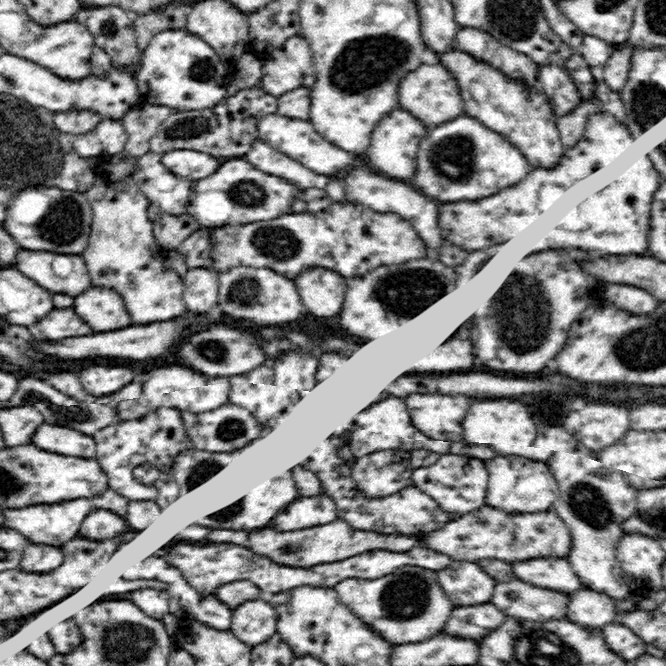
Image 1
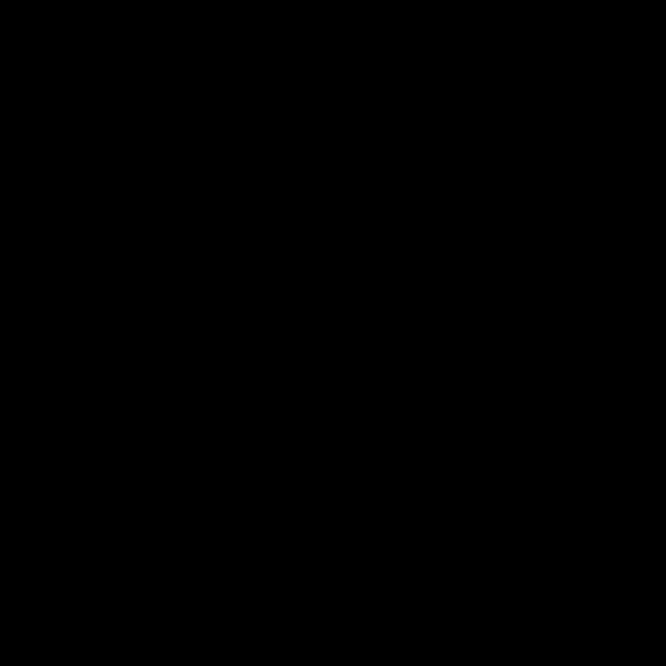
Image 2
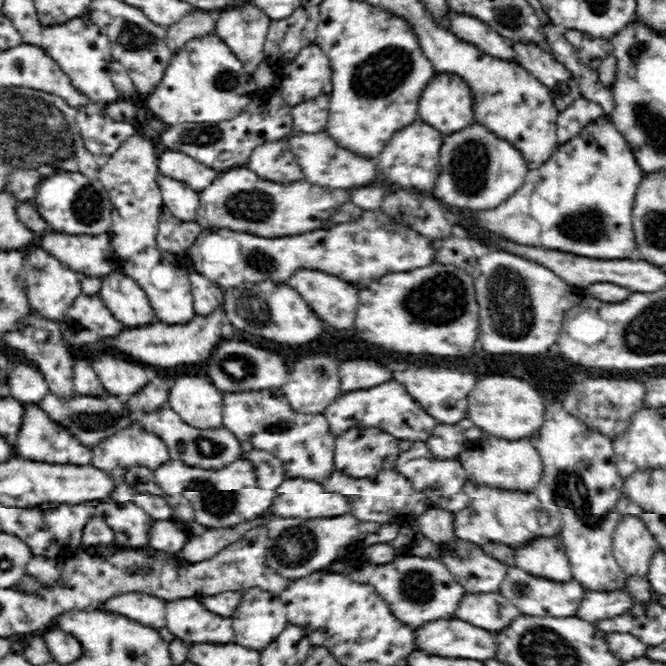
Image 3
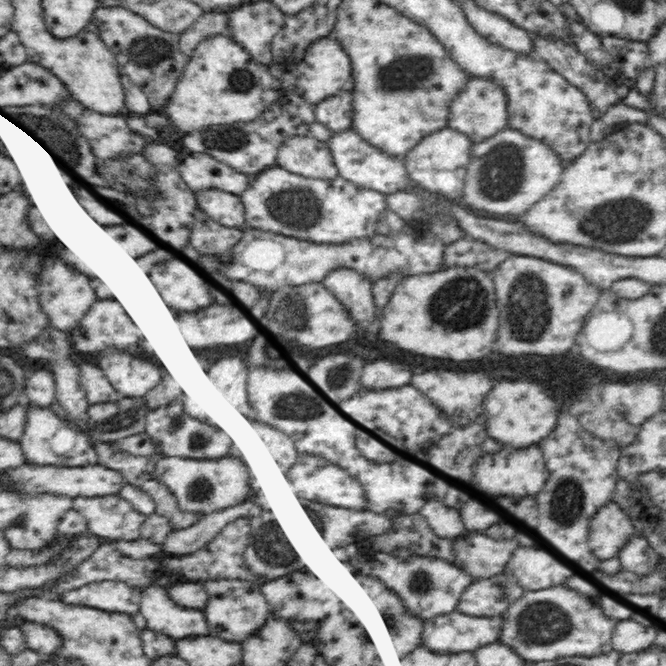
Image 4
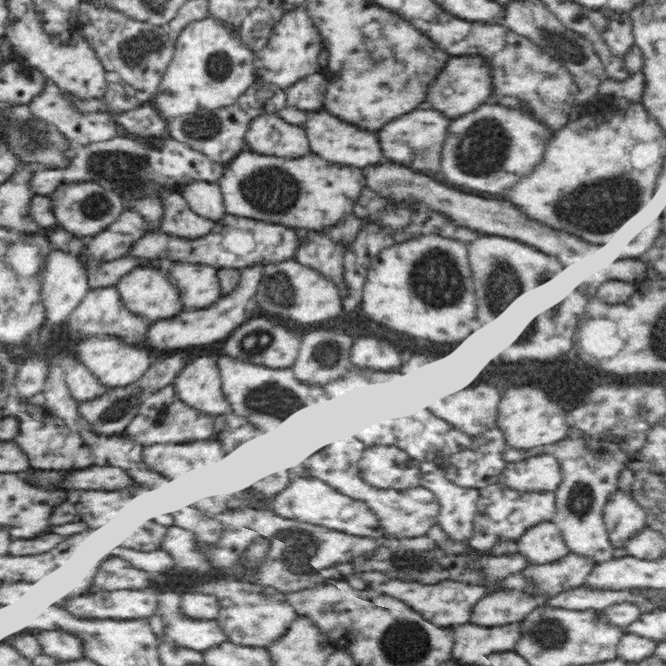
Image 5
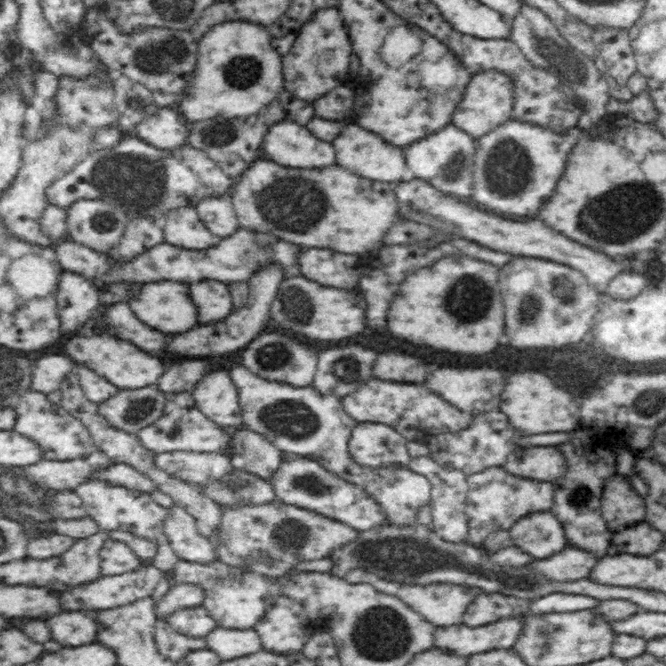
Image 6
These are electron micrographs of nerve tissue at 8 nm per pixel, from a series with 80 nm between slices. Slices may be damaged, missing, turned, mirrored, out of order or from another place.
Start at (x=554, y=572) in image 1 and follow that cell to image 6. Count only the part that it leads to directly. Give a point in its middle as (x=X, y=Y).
(x=542, y=534)

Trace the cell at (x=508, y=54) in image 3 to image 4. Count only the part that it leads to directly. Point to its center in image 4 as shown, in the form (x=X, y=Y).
(x=495, y=28)

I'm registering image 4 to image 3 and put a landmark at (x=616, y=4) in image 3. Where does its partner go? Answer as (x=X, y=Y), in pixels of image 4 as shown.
(x=654, y=12)

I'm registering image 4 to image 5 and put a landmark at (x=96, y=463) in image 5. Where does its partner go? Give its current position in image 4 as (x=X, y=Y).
(x=100, y=463)

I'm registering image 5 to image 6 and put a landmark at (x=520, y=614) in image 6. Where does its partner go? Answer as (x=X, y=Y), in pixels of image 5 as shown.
(x=530, y=614)

